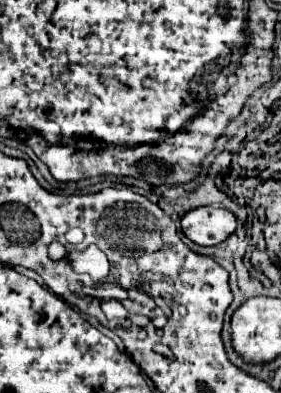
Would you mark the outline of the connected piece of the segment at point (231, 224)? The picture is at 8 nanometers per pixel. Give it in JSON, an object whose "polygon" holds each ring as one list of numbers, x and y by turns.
{"polygon":[[197,207,181,219,183,233,197,245,217,245,237,227,237,217,225,207]]}

